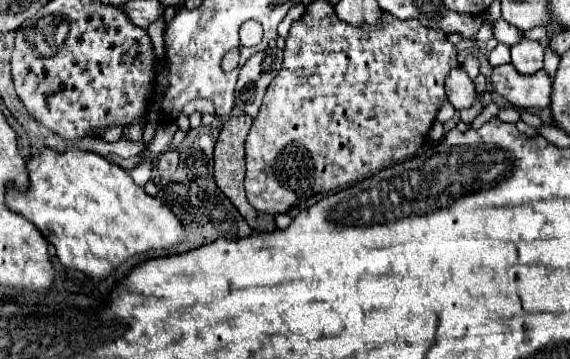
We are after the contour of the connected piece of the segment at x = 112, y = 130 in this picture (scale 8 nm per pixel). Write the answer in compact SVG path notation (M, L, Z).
M111 124L109 128L105 128L105 130L99 132L99 136L101 136L103 140L107 140L107 142L117 142L117 140L121 138L121 134L123 134L121 124Z

